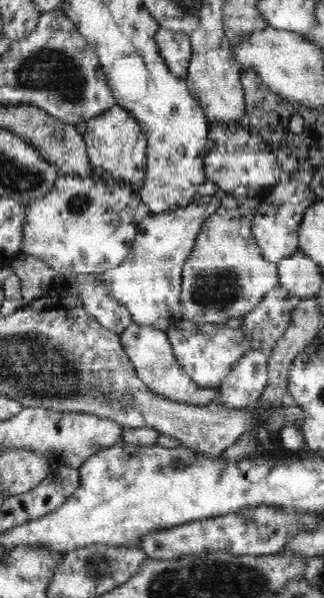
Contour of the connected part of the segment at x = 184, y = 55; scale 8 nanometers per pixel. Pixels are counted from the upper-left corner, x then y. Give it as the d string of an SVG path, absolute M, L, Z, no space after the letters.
M160 28L155 35L155 42L171 73L185 79L191 61L191 38L183 32Z

